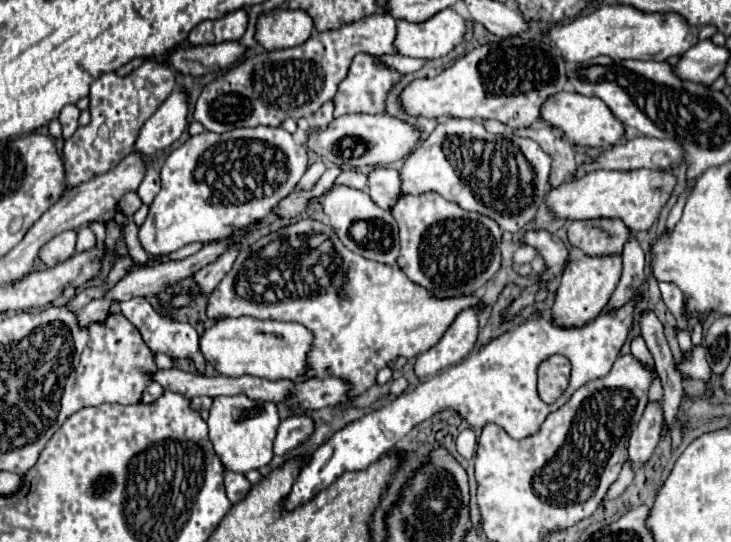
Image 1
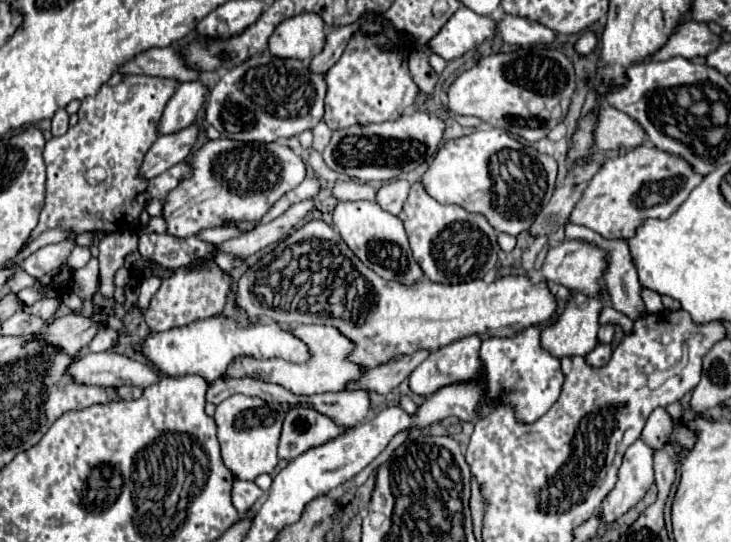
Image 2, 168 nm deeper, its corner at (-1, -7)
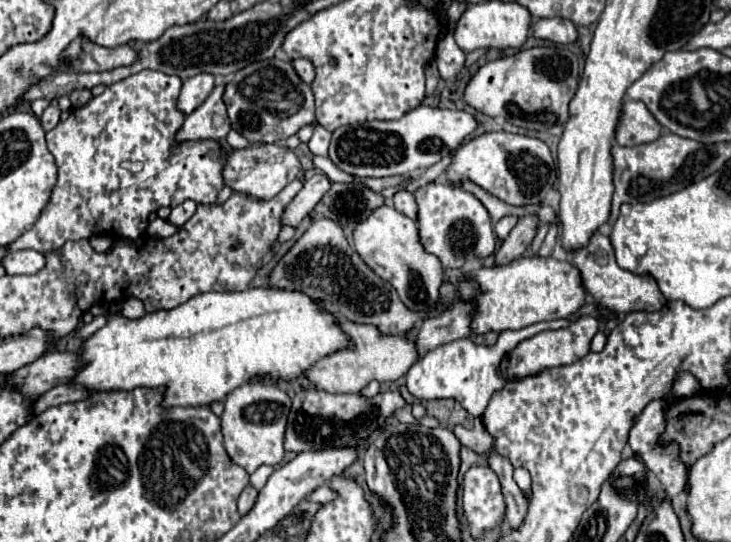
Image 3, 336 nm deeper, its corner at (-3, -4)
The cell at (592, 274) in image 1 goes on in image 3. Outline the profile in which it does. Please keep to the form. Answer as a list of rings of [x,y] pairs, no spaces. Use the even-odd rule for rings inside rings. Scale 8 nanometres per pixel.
[[[580,316],[576,322],[572,322],[568,328],[560,328],[556,332],[540,332],[528,340],[522,340],[514,350],[510,350],[498,368],[498,374],[504,380],[522,380],[528,376],[534,376],[546,368],[554,368],[554,366],[568,366],[576,360],[580,360],[582,356],[586,356],[586,352],[590,352],[590,340],[594,338],[594,334],[598,332],[598,320],[592,316]]]

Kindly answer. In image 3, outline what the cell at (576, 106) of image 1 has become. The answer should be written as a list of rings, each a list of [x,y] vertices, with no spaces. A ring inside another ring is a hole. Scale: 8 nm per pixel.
[[[626,100],[624,112],[616,128],[616,142],[622,146],[634,144],[648,144],[654,142],[662,132],[658,120],[650,114],[644,102],[640,100]]]

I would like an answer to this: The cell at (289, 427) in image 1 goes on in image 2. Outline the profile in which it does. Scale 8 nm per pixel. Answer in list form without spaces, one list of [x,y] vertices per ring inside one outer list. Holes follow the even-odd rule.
[[[292,407],[284,419],[278,457],[292,461],[304,451],[318,447],[344,431],[344,427],[334,425],[332,419],[320,415],[312,407]]]

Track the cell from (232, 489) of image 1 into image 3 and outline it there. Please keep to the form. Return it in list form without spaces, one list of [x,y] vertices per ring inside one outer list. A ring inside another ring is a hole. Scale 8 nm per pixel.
[[[246,486],[238,498],[238,510],[240,514],[248,514],[256,502],[256,496],[258,496],[258,490],[252,488],[252,486]]]

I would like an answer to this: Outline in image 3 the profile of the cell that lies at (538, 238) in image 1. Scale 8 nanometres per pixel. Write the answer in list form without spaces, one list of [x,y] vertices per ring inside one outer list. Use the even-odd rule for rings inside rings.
[[[596,232],[586,248],[580,248],[572,252],[572,264],[580,268],[584,286],[594,300],[600,302],[602,308],[608,308],[616,314],[628,314],[628,312],[654,312],[666,304],[666,298],[658,290],[658,284],[652,276],[648,274],[632,274],[628,270],[618,268],[616,258],[614,258],[614,248],[608,240],[608,236]]]

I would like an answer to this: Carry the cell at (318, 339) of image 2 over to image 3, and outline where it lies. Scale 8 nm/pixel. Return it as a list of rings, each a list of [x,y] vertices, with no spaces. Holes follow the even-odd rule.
[[[342,320],[342,324],[346,324],[346,332],[350,332],[350,336],[354,336],[356,348],[354,348],[354,352],[334,352],[334,356],[326,356],[326,358],[318,360],[318,364],[314,364],[314,368],[310,368],[310,372],[306,372],[306,376],[310,378],[310,382],[314,382],[316,388],[322,388],[326,392],[340,392],[340,394],[360,392],[372,380],[378,380],[378,382],[398,380],[420,358],[416,340],[412,340],[408,336],[396,336],[396,334],[384,336],[384,334],[380,334],[380,330],[376,326],[356,324],[350,320]]]

